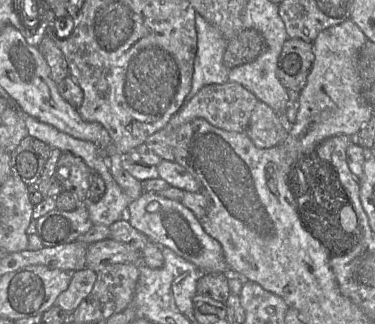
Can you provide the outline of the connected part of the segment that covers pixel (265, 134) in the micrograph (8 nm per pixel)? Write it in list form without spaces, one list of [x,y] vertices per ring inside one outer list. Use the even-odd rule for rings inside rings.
[[[259,101],[253,110],[246,133],[256,147],[268,149],[282,143],[291,126],[291,123],[287,125],[284,122],[284,114],[281,116]]]

